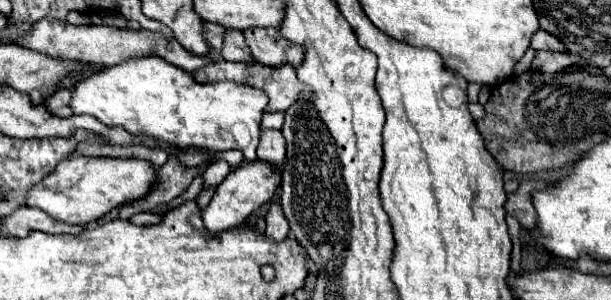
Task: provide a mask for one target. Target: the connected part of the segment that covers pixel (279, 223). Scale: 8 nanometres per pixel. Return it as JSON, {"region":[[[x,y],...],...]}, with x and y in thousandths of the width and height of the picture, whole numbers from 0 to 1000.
{"region":[[[447,660],[444,667],[444,687],[434,713],[434,733],[437,733],[437,767],[434,780],[453,807],[466,800],[470,780],[473,780],[473,747],[470,747],[470,727],[463,720],[463,693],[457,693],[457,667]]]}

